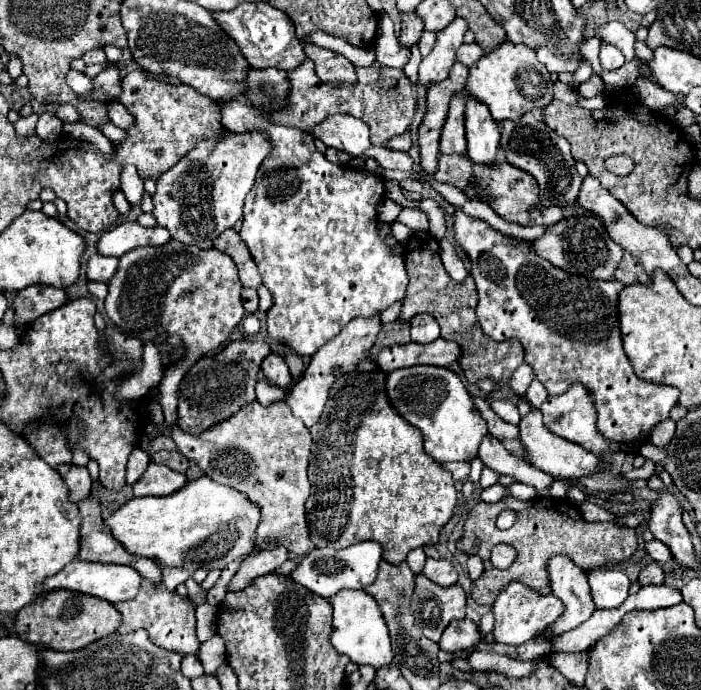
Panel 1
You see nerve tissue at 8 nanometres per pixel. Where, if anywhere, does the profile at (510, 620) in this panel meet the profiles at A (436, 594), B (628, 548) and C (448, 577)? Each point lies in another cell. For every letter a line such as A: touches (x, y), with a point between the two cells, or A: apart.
A: apart
B: touches (522, 584)
C: apart

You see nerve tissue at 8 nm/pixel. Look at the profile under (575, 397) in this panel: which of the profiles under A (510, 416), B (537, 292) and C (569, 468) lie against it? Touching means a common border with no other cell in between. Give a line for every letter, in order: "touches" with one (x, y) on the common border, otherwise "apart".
A: apart
B: touches (594, 406)
C: touches (564, 438)

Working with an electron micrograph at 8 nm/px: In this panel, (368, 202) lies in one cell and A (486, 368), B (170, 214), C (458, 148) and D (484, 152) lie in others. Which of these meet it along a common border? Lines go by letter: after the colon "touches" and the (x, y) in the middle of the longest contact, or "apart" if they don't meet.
A: touches (407, 276)
B: touches (260, 163)
C: apart
D: apart

